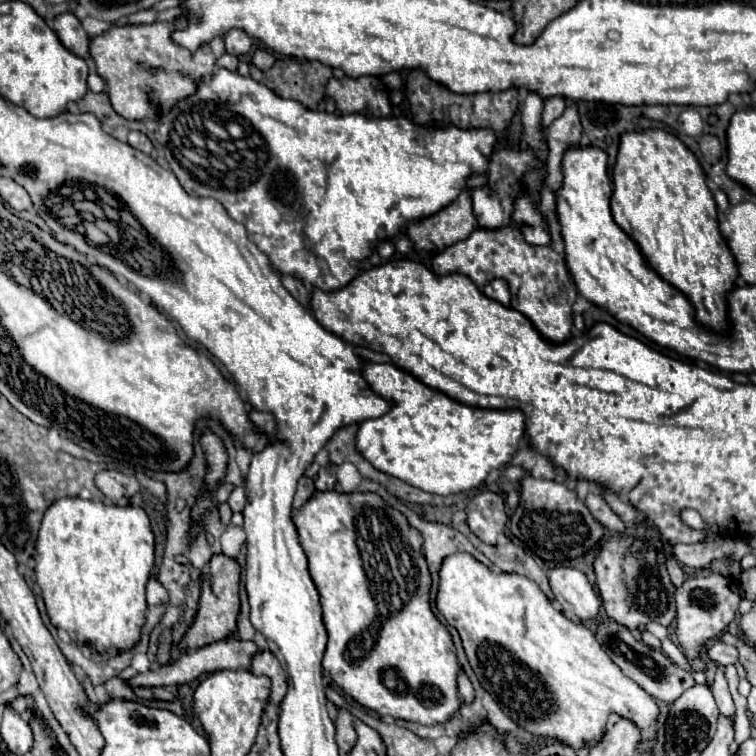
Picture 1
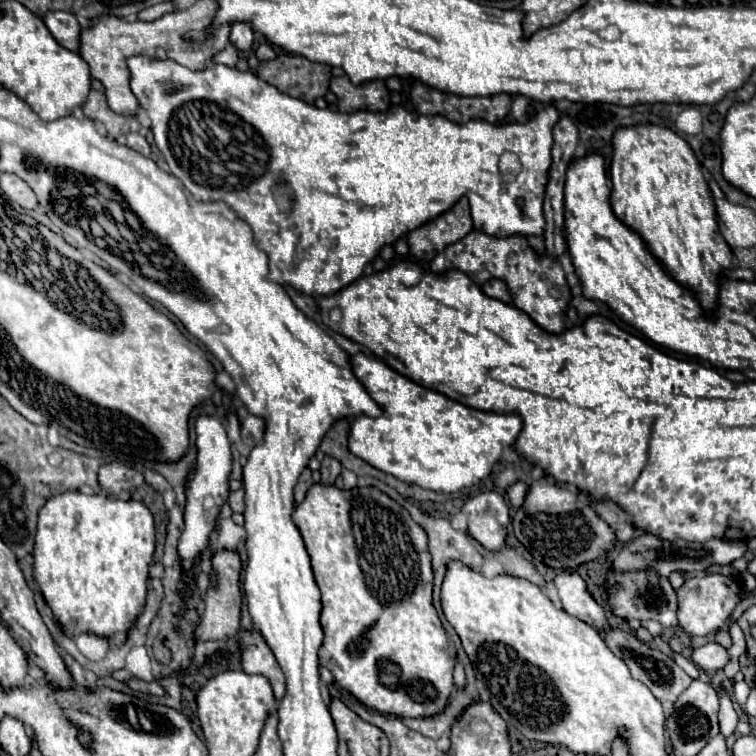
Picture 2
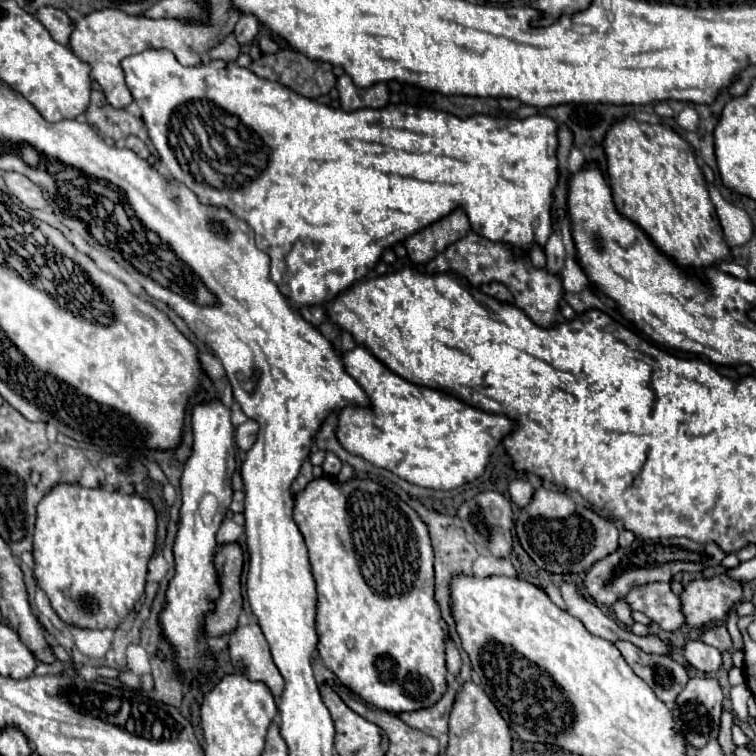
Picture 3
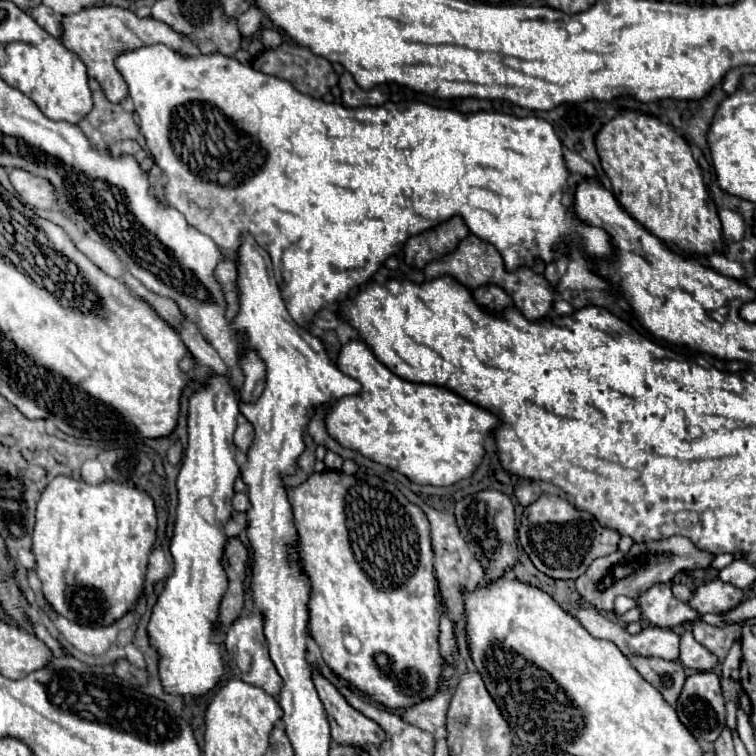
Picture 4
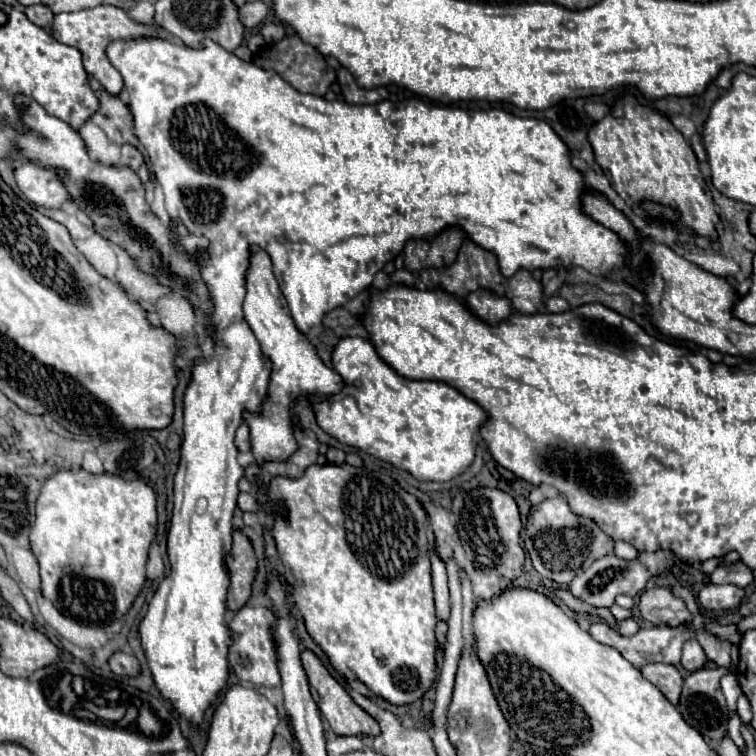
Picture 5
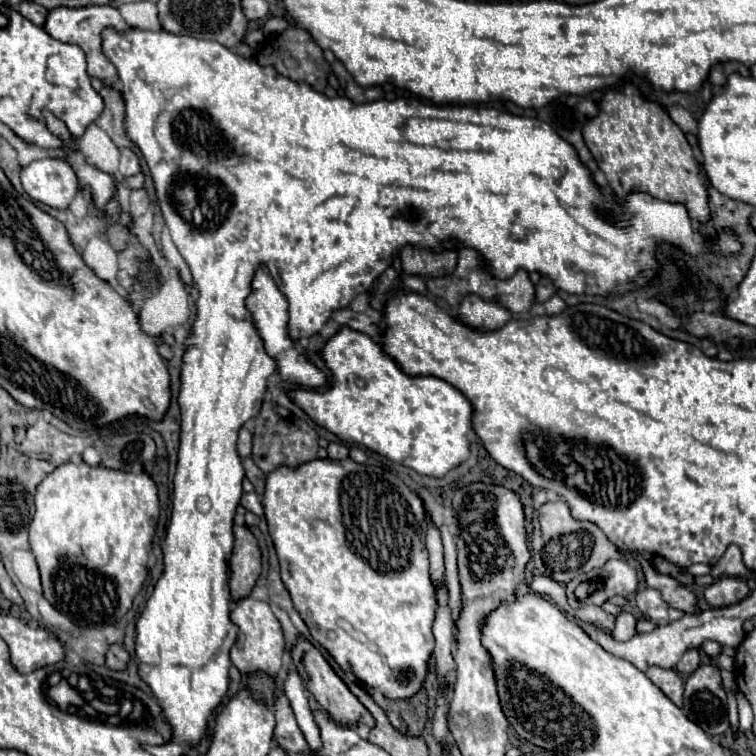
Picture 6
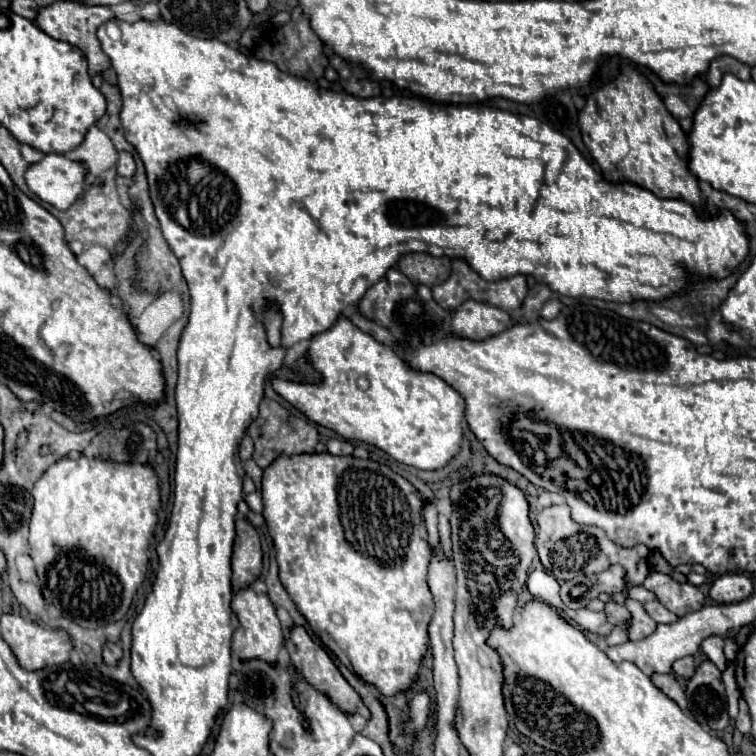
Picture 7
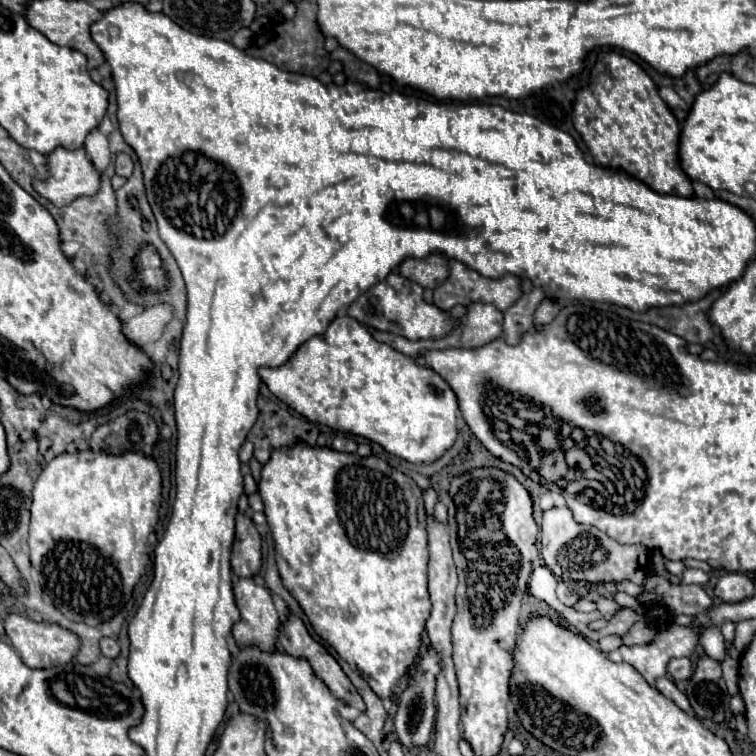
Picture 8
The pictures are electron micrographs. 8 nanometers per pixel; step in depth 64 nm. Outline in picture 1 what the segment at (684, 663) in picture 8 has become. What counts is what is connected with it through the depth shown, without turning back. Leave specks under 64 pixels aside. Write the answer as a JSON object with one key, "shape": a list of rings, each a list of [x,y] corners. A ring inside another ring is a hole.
{"shape":[[[716,640],[714,644],[710,644],[706,648],[706,654],[704,654],[706,660],[710,662],[716,662],[718,666],[728,666],[728,664],[736,664],[738,660],[738,650],[734,646],[728,646],[720,640]]]}

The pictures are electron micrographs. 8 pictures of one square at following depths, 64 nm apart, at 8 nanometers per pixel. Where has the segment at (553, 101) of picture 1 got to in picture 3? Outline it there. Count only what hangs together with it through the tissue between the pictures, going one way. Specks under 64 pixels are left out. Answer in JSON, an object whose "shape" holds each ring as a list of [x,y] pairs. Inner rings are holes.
{"shape":[[[148,48],[140,54],[132,54],[124,58],[122,70],[124,70],[126,84],[130,88],[132,98],[142,110],[142,120],[146,124],[148,136],[160,160],[170,170],[170,176],[176,182],[190,188],[202,204],[214,206],[214,208],[226,208],[238,220],[246,222],[254,230],[258,248],[262,248],[272,260],[272,272],[270,272],[272,280],[278,284],[284,298],[288,298],[288,304],[294,310],[300,310],[304,306],[314,306],[314,304],[326,304],[334,300],[340,292],[352,288],[354,282],[360,282],[378,264],[384,250],[410,238],[422,228],[438,222],[440,218],[448,216],[456,208],[462,208],[466,212],[474,232],[478,232],[480,236],[492,242],[510,244],[514,250],[520,250],[524,254],[530,254],[532,246],[544,248],[548,238],[554,232],[552,208],[554,208],[554,190],[560,178],[558,158],[556,158],[558,124],[554,124],[554,120],[550,120],[548,116],[530,116],[524,120],[516,120],[516,118],[474,114],[462,120],[442,110],[432,110],[432,108],[422,108],[422,106],[412,106],[412,104],[388,104],[386,108],[378,108],[378,110],[362,108],[354,112],[344,112],[344,110],[318,104],[316,100],[306,100],[306,96],[298,96],[292,88],[260,78],[252,70],[240,68],[236,62],[208,60],[208,62],[202,62],[200,66],[182,66],[176,60],[176,56],[164,48]]]}

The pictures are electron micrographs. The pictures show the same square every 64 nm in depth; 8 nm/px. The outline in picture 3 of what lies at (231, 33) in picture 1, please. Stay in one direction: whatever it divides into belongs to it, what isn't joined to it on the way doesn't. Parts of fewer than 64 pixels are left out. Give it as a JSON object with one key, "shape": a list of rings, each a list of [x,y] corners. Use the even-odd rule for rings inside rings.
{"shape":[[[242,14],[234,26],[234,34],[238,36],[240,44],[252,44],[260,30],[260,22],[254,14]]]}

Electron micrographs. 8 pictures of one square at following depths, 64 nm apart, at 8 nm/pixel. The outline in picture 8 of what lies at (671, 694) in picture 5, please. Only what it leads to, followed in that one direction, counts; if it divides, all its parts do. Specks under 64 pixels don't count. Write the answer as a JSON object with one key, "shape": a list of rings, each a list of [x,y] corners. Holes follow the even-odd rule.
{"shape":[[[658,678],[656,680],[656,686],[654,686],[658,692],[662,692],[666,698],[670,698],[680,710],[684,712],[690,712],[690,702],[686,700],[686,696],[676,688],[676,684],[670,680],[670,678]]]}

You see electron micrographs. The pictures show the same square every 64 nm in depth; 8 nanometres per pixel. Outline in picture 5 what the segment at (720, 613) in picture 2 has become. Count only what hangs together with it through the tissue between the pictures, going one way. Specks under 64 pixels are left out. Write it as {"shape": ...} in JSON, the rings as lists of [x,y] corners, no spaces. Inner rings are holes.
{"shape":[[[706,584],[700,590],[698,600],[706,610],[728,612],[728,610],[736,610],[738,604],[742,604],[744,596],[746,596],[744,588],[736,584]]]}

